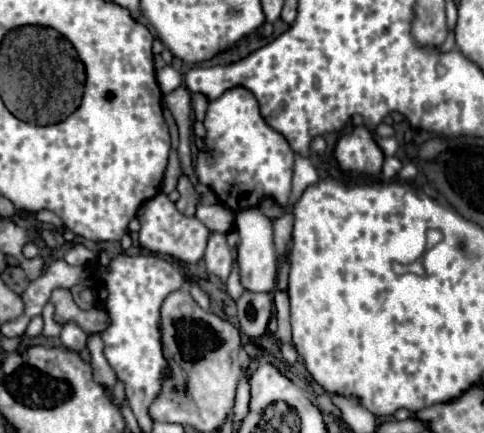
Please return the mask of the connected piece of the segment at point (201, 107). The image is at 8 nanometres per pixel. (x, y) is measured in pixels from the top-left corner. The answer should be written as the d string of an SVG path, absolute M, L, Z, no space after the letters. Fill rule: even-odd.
M193 94L193 110L195 110L195 118L197 120L203 120L205 118L205 110L207 110L207 96L203 94Z

